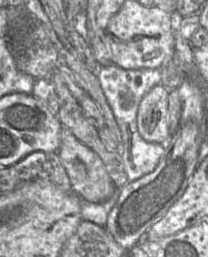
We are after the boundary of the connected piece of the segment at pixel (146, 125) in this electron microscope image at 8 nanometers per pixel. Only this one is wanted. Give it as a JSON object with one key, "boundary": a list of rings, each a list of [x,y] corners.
{"boundary":[[[156,85],[139,104],[137,129],[146,141],[163,143],[171,136],[168,116],[169,91],[164,85]]]}

